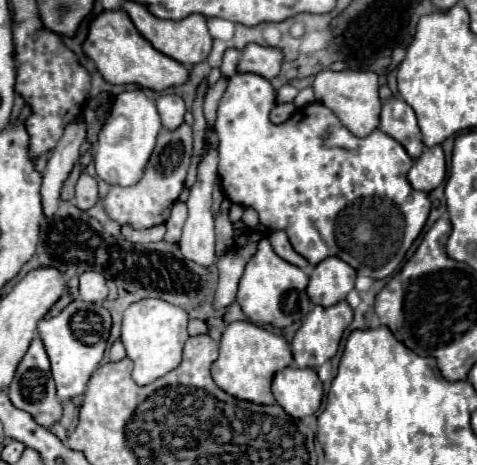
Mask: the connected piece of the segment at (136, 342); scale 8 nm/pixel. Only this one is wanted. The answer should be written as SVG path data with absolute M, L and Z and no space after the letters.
M141 299L127 307L123 315L121 341L127 349L127 357L135 363L133 379L137 385L149 385L165 373L173 371L181 363L183 345L189 337L187 333L189 315L185 309L171 305L163 299Z

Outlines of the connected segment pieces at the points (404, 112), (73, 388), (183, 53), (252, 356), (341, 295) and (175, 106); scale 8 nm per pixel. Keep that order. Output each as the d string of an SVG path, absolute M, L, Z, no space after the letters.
M391 97L383 103L379 129L399 141L413 159L417 159L417 155L421 155L421 151L425 149L415 113L403 99Z
M81 299L71 301L57 317L39 321L37 333L49 355L51 373L57 385L57 395L61 399L75 399L85 391L91 373L99 367L103 359L109 339L109 329L111 329L109 311L103 305L85 303Z
M125 1L123 3L123 11L129 15L129 19L133 21L133 25L137 27L137 31L163 55L179 61L185 67L193 67L197 63L203 63L211 51L211 35L207 31L205 25L205 17L203 15L187 15L179 21L171 21L171 19L157 19L153 17L145 5L135 3L135 1Z
M235 321L227 325L219 343L219 357L211 365L213 381L237 399L245 399L251 403L271 405L275 403L271 393L273 375L293 363L291 347L285 337L275 335L263 327L257 327L251 321Z
M329 257L313 267L307 295L313 305L331 307L339 301L345 301L347 293L355 287L355 271L345 261Z
M171 93L171 95L161 95L157 99L157 111L161 115L163 127L165 129L177 129L183 123L183 115L185 115L185 103L179 95Z

